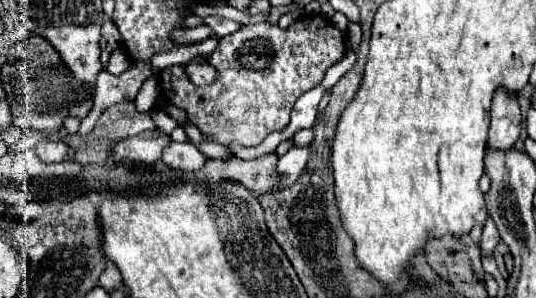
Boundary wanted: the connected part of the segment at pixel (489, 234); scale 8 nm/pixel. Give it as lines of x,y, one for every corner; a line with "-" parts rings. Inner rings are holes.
487,219
483,225
483,235
481,235
481,253
491,255
499,243
499,231
493,223
493,219

